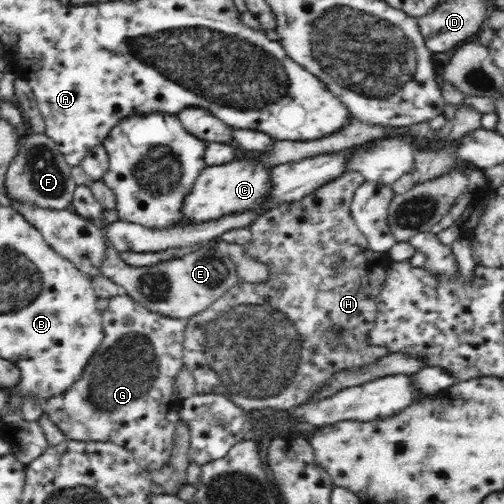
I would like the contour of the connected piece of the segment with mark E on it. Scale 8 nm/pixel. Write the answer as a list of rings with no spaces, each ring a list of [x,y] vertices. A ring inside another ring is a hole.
[[[103,209],[102,214],[95,221],[103,231],[104,246],[107,246],[104,261],[100,262],[100,275],[125,288],[127,295],[143,304],[147,310],[156,311],[170,318],[189,319],[206,310],[237,284],[239,276],[235,264],[214,247],[193,250],[191,253],[160,262],[152,267],[134,267],[124,263],[119,250],[111,244],[105,234],[105,228],[118,220],[115,209]]]

